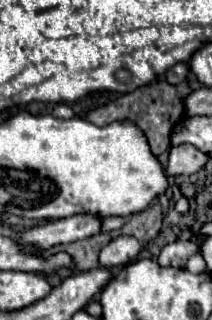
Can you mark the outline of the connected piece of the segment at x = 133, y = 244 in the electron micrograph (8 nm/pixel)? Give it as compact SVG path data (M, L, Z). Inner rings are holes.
M120 235L112 239L102 251L100 251L100 265L102 267L122 267L132 263L140 253L140 241L130 235Z

